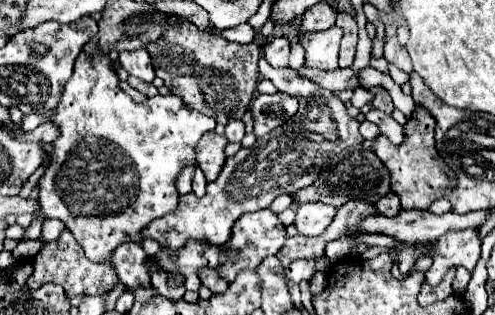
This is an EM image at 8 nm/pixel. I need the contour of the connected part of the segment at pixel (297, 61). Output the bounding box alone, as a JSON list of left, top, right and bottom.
[289,38,304,70]

